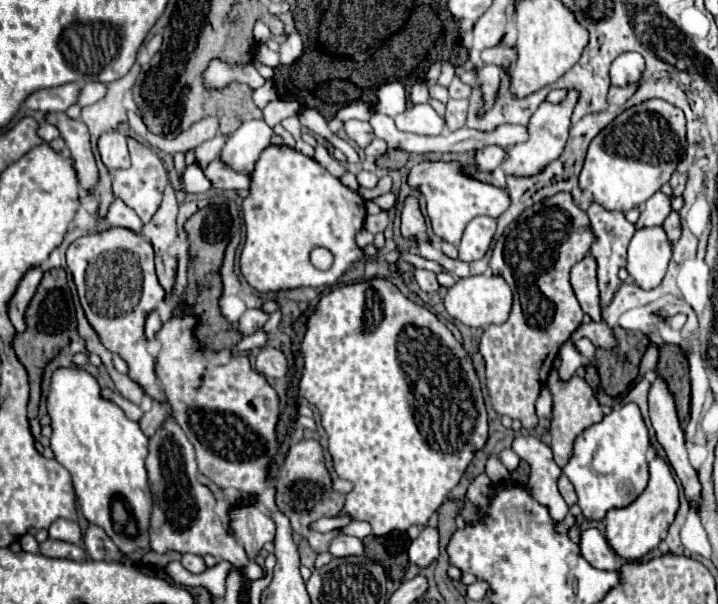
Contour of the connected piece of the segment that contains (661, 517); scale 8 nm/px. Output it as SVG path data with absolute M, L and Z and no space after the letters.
M655 456L649 462L649 474L649 484L637 496L637 500L633 500L625 508L613 508L605 516L605 538L615 554L625 560L641 560L649 550L657 548L679 510L679 488L671 476L669 464L661 456Z

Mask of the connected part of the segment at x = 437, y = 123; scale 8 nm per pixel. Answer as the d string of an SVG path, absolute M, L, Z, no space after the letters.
M431 104L409 106L403 114L395 116L395 124L403 132L435 136L445 130L445 118L439 116Z

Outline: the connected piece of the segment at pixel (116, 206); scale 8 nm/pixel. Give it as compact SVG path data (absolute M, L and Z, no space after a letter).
M115 196L113 204L109 206L109 212L107 212L107 220L113 224L113 226L123 226L123 228L133 228L135 232L141 230L141 218L133 212L133 208L129 208L121 198Z

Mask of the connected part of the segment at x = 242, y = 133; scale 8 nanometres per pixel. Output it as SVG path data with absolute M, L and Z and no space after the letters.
M249 120L241 124L221 150L221 158L227 166L237 172L251 172L261 152L271 144L273 128L267 126L265 120Z

